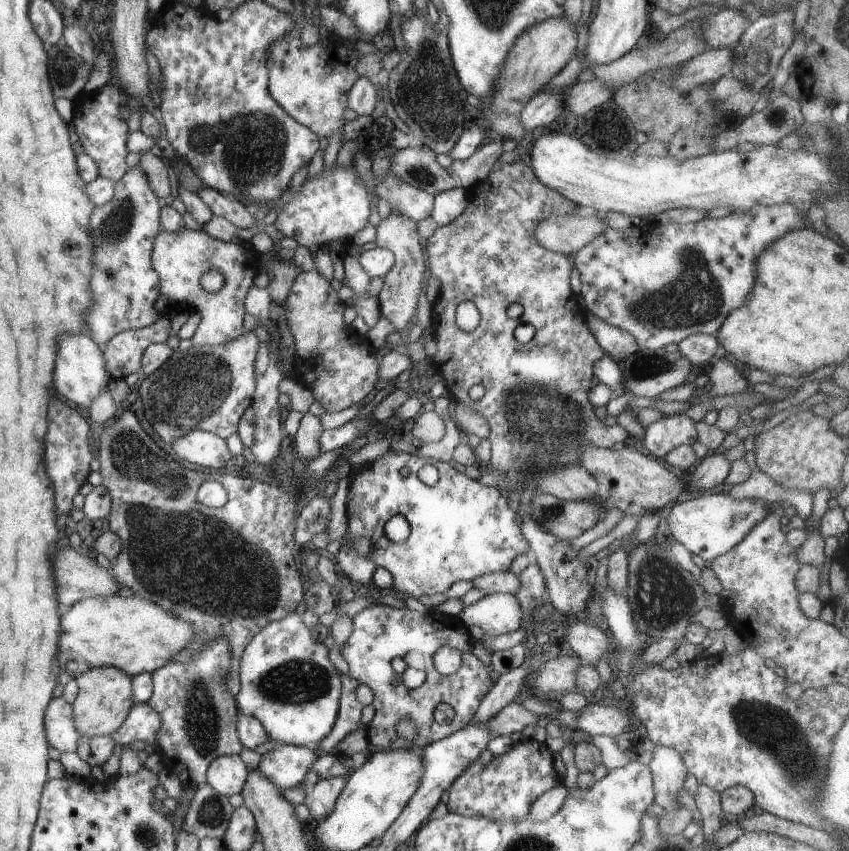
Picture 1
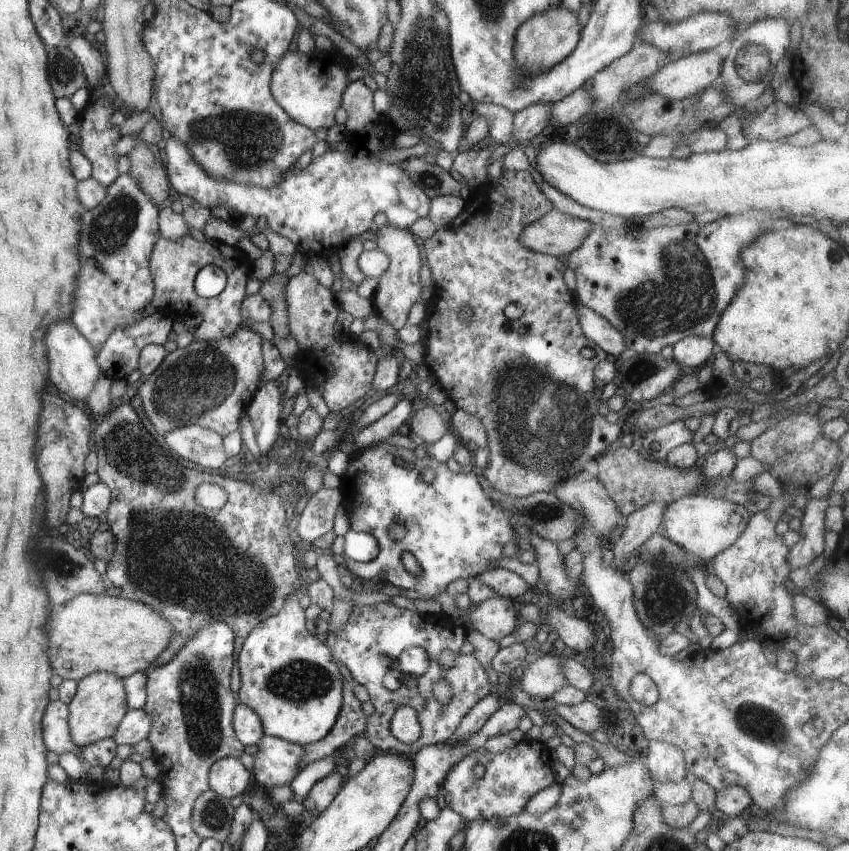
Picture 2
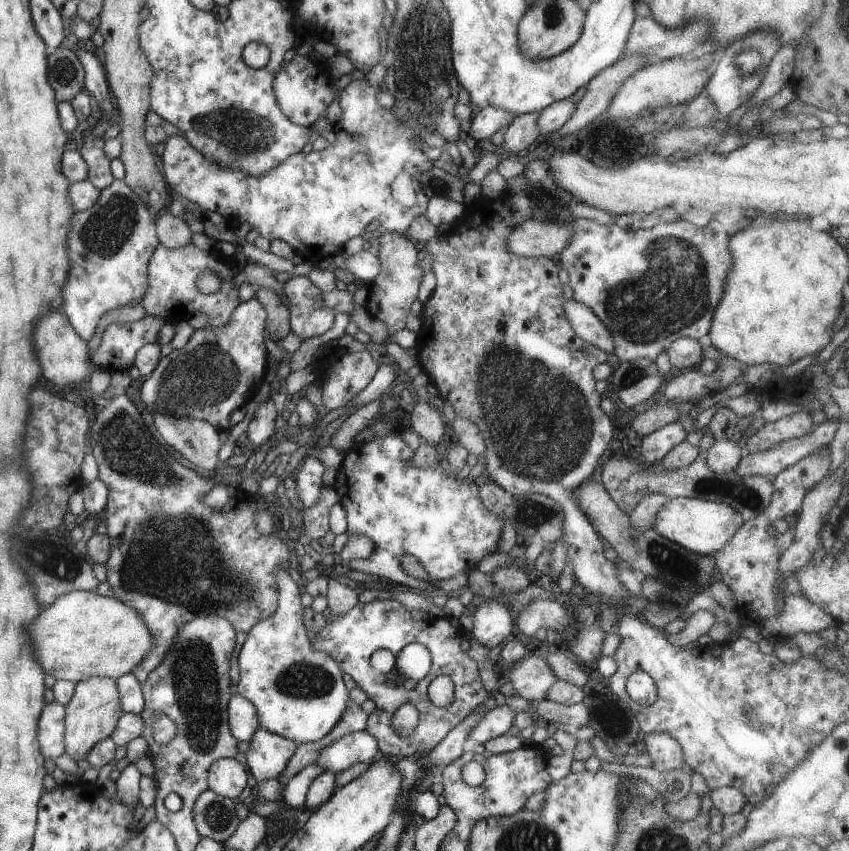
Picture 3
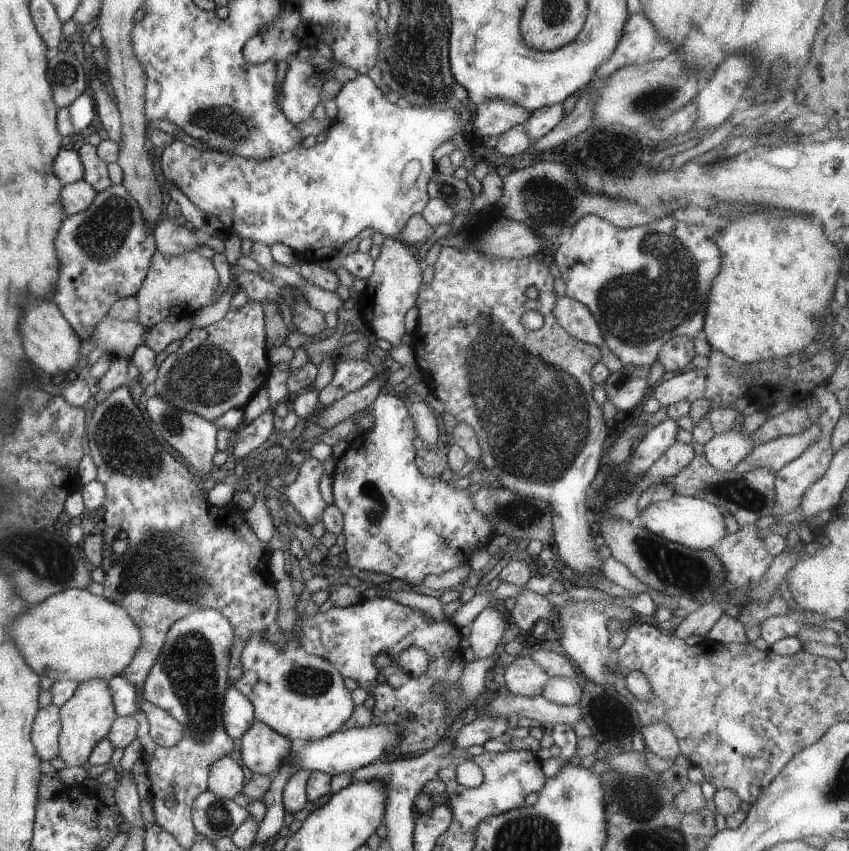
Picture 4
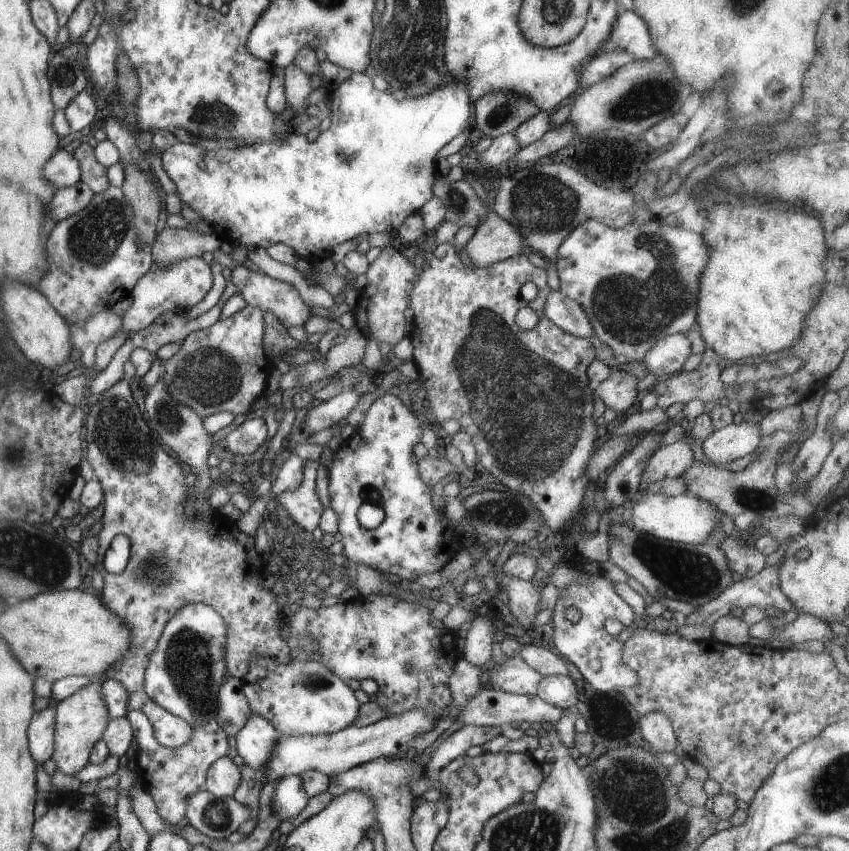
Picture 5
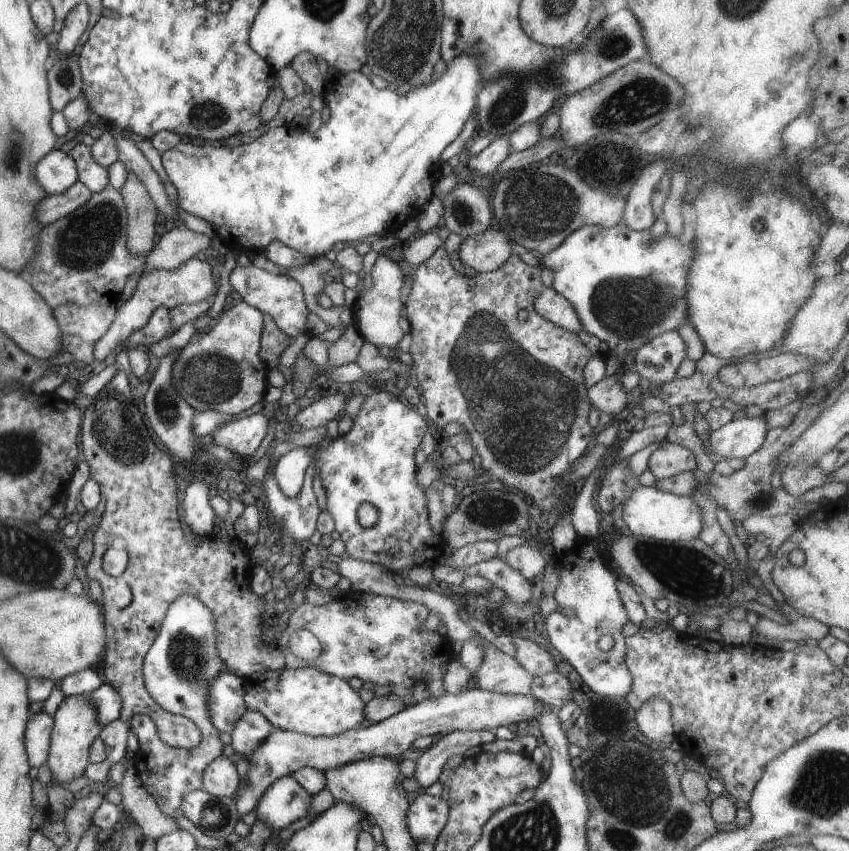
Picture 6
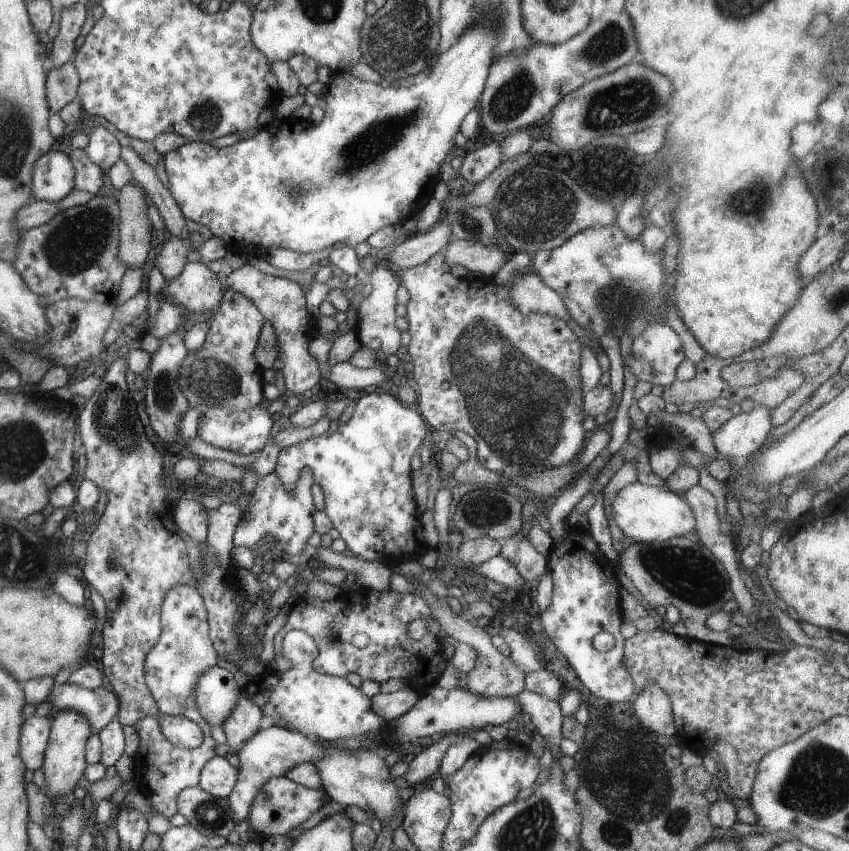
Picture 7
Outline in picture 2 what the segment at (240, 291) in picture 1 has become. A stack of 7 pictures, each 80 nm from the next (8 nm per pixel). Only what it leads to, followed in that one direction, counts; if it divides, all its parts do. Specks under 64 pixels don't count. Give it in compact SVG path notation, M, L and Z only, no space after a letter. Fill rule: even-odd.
M187 234L177 240L159 237L150 252L148 267L154 282L154 293L150 304L161 311L171 305L184 306L184 313L199 315L201 323L192 332L193 340L217 340L234 334L241 323L240 305L245 296L245 282L249 279L249 268L262 250L250 241L239 241L234 247L206 239L197 241ZM205 265L219 267L226 276L225 288L211 298L200 297L194 289L194 278Z

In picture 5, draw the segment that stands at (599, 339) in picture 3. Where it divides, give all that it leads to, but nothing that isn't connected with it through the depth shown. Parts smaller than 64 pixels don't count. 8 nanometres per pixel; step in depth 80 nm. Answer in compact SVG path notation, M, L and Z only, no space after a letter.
M552 290L547 294L543 312L552 323L567 334L582 339L595 336L593 327L581 305L563 296L559 291Z

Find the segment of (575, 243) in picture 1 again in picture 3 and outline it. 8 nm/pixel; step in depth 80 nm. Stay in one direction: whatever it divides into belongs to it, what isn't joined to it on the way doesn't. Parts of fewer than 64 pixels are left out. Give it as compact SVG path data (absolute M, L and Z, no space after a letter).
M527 219L515 225L505 239L508 251L522 257L549 257L559 254L572 239L569 221L538 221Z

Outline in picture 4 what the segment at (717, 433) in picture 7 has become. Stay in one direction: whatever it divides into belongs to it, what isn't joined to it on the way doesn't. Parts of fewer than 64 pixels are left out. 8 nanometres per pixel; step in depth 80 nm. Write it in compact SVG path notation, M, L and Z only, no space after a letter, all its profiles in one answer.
M725 431L714 434L703 446L704 458L718 471L732 471L732 468L751 452L750 435Z

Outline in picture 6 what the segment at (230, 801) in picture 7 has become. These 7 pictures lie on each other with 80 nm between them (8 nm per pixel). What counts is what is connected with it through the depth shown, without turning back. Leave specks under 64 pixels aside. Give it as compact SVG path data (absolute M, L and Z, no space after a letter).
M479 688L465 689L459 694L443 693L414 705L403 707L399 712L362 729L350 728L328 737L312 737L306 734L284 731L277 727L266 735L261 744L244 759L249 763L247 784L239 793L231 796L236 811L243 816L256 807L262 792L278 778L290 775L301 767L311 767L322 773L369 757L393 758L401 756L413 740L422 736L450 733L454 730L494 730L511 722L531 721L541 713L540 701L533 695L494 693Z

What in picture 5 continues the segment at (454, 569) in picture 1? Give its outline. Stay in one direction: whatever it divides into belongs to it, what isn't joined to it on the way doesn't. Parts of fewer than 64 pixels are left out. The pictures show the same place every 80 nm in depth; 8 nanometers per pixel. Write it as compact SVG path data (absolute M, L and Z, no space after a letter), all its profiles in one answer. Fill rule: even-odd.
M384 393L369 406L362 424L353 434L343 441L337 451L333 452L331 462L326 467L328 474L328 493L331 510L338 514L338 532L342 536L342 554L347 562L365 565L377 569L380 573L395 574L405 580L416 580L423 573L434 573L442 570L459 549L465 549L469 542L464 538L464 529L468 528L465 520L464 506L456 496L443 498L443 507L433 508L430 486L427 486L418 475L413 445L420 442L422 430L420 422L412 410L405 407L398 397ZM363 502L374 502L383 509L381 524L368 529L359 524L356 517L357 508Z

